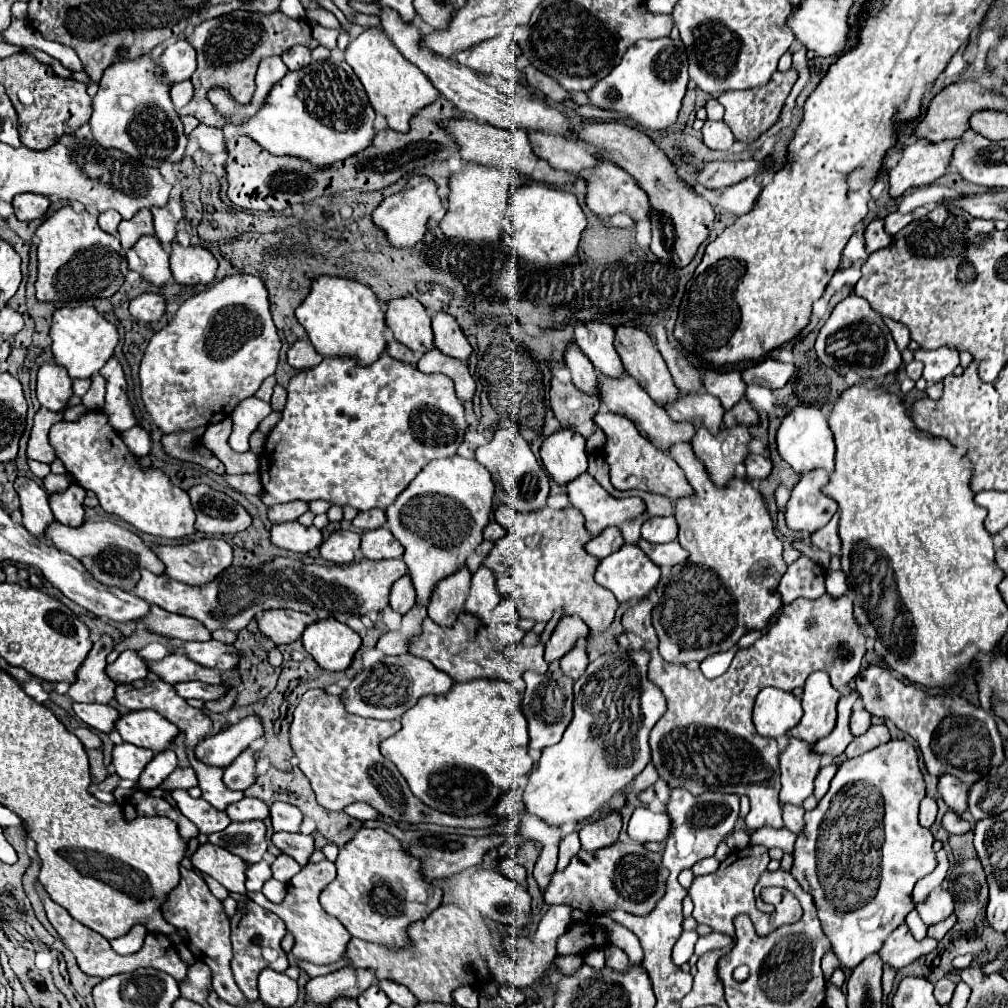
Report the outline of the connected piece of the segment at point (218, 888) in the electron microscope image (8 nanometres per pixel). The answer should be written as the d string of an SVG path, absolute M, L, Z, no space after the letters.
M202 873L202 875L210 891L213 893L213 895L215 895L215 897L221 900L224 900L228 897L229 891L224 886L222 886L219 882L217 882L217 880L204 873Z

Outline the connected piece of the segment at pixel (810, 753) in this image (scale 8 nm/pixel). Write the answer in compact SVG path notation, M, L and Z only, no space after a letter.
M789 737L789 743L785 751L781 753L781 803L791 803L791 805L801 805L811 793L813 793L813 781L819 773L821 755L813 751L811 743L805 743L801 739Z

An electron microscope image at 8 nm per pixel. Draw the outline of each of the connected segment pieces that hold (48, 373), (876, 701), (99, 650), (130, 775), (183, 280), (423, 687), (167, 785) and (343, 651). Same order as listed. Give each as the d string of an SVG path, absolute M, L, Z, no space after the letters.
M43 363L37 373L37 399L51 411L67 409L67 401L73 395L71 377L65 367L57 363Z
M869 663L857 675L857 691L861 695L863 707L871 715L891 719L901 731L917 741L925 767L935 777L949 773L971 785L981 779L985 771L1001 765L1001 761L1005 759L1003 739L999 735L995 717L983 707L971 705L957 693L931 695L917 685L903 683L891 673L889 667L883 667L879 663Z
M105 635L99 639L101 643L93 643L87 659L77 669L77 679L69 687L69 697L79 703L103 703L107 705L115 697L115 683L105 675L107 655L113 651L115 643Z
M121 743L113 747L113 767L121 779L137 781L151 759L153 751L145 747L137 747L131 743Z
M171 243L171 273L181 285L209 285L217 271L217 259L201 245L183 247Z
M413 655L383 657L369 669L363 669L339 695L349 713L373 719L399 719L411 709L423 695L445 695L453 685L453 679L439 671L431 661Z
M177 767L169 777L165 777L165 781L161 783L163 789L189 789L197 785L197 777L195 771L191 767Z
M329 617L303 631L307 653L327 671L345 671L361 647L361 637L345 623Z

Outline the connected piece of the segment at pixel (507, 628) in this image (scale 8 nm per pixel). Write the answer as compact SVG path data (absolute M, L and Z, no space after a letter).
M505 623L497 625L493 633L495 633L495 637L497 637L497 645L499 645L499 647L505 647L507 643L517 643L517 641L521 641L523 635L525 635L525 631L523 631L519 625L505 625Z

